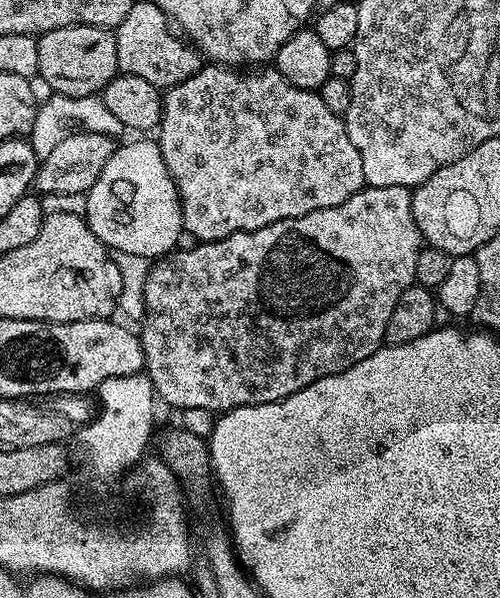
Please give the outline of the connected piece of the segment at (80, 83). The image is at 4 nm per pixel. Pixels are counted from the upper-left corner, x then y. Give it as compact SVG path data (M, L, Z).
M67 26L54 28L36 38L38 44L39 81L44 81L53 94L91 98L103 91L104 85L118 73L116 35L103 26Z

